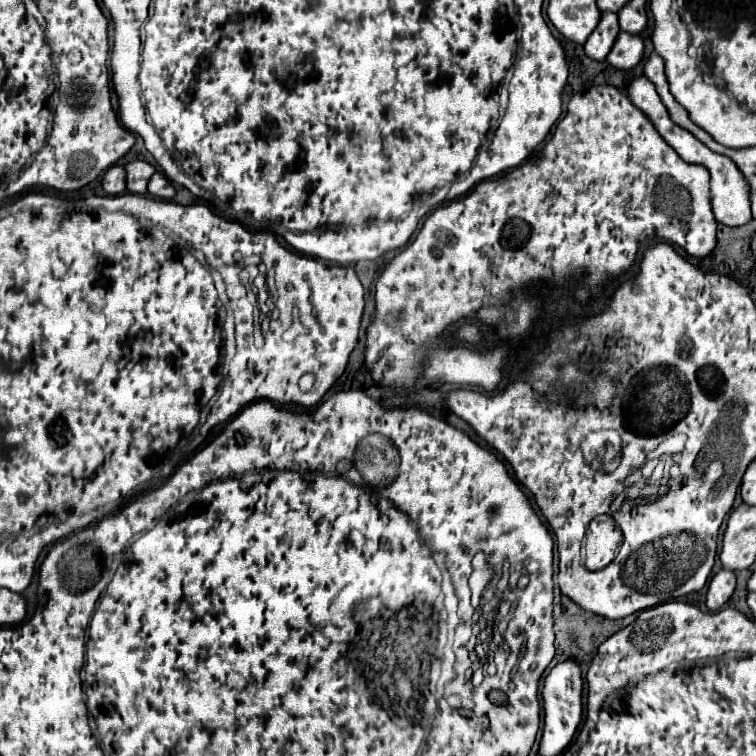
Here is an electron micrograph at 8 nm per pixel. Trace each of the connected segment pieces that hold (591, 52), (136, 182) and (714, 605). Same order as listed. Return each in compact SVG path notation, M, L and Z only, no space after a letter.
M602 11L600 21L596 25L596 31L584 43L584 49L586 49L588 57L592 57L596 61L604 61L610 47L614 45L614 39L616 39L618 31L620 31L618 15L612 13L612 11Z
M132 161L124 165L126 169L126 189L130 193L146 193L146 185L150 175L154 173L154 167L146 161Z
M724 569L720 573L716 573L708 585L708 593L706 593L706 605L712 611L718 611L734 593L734 585L736 585L736 577L732 571Z

